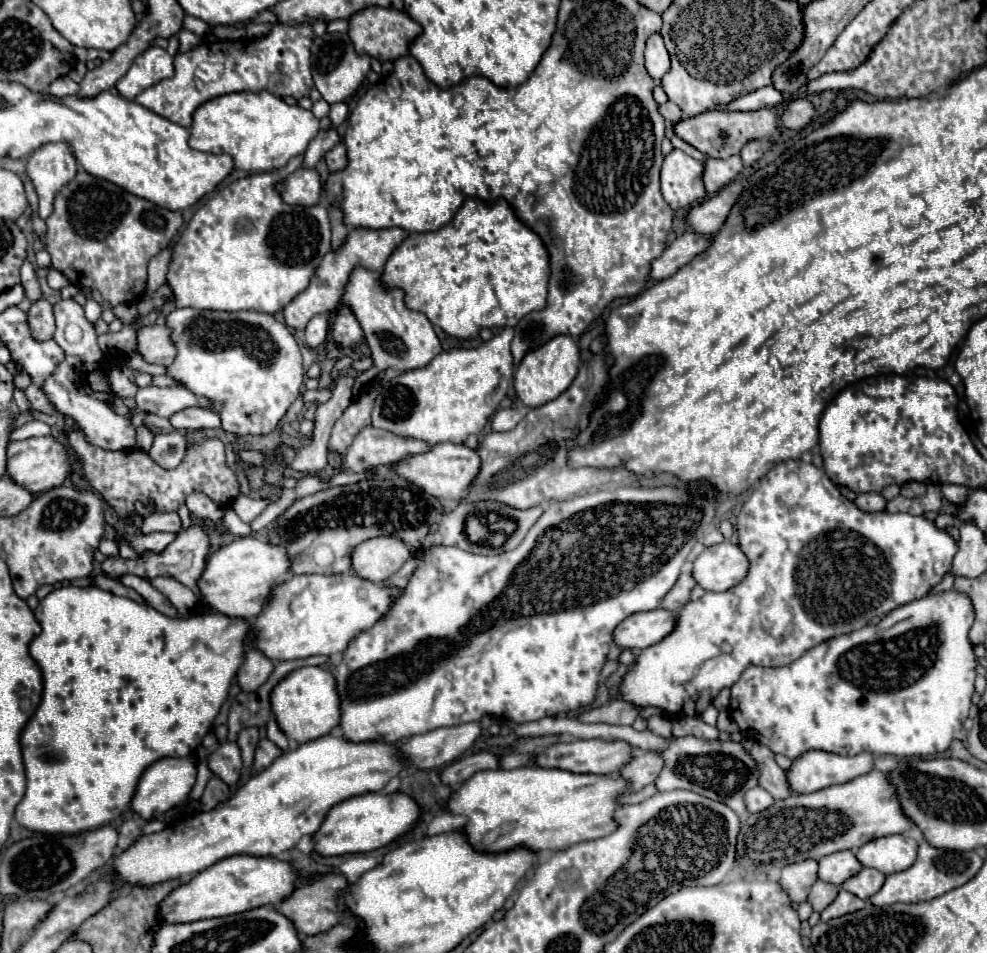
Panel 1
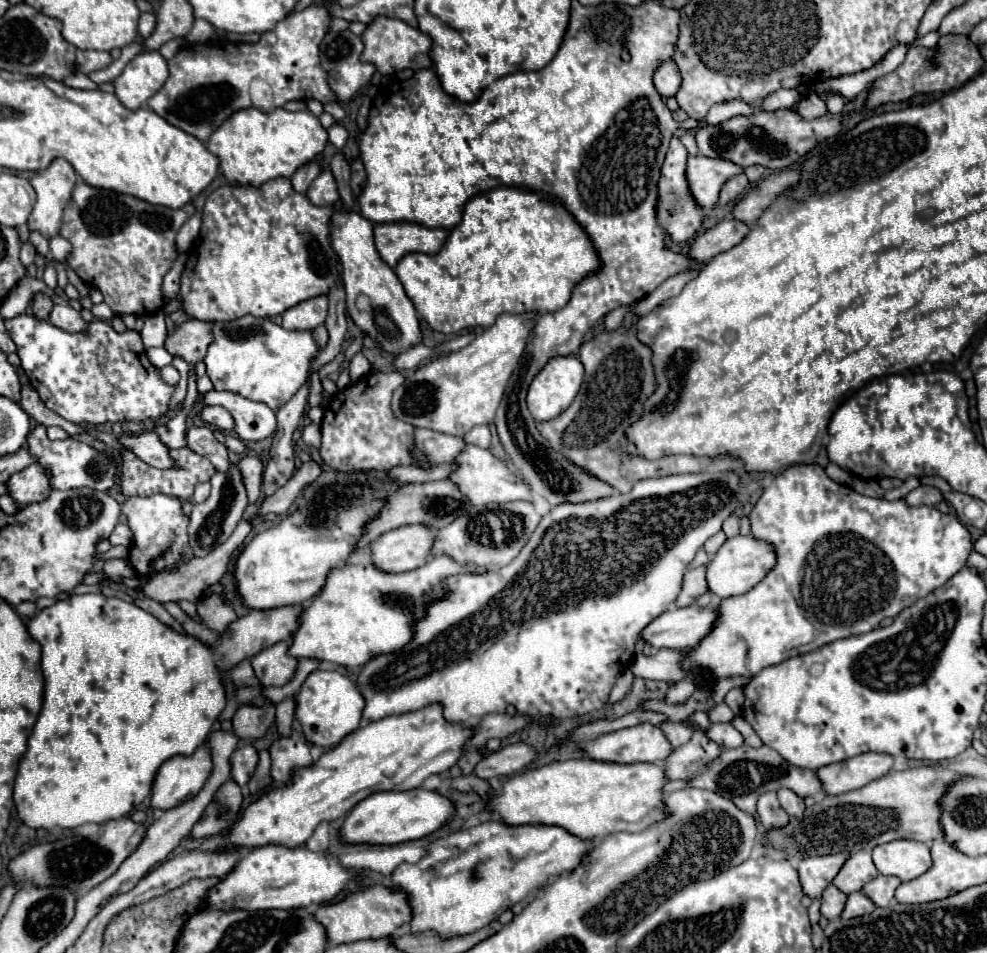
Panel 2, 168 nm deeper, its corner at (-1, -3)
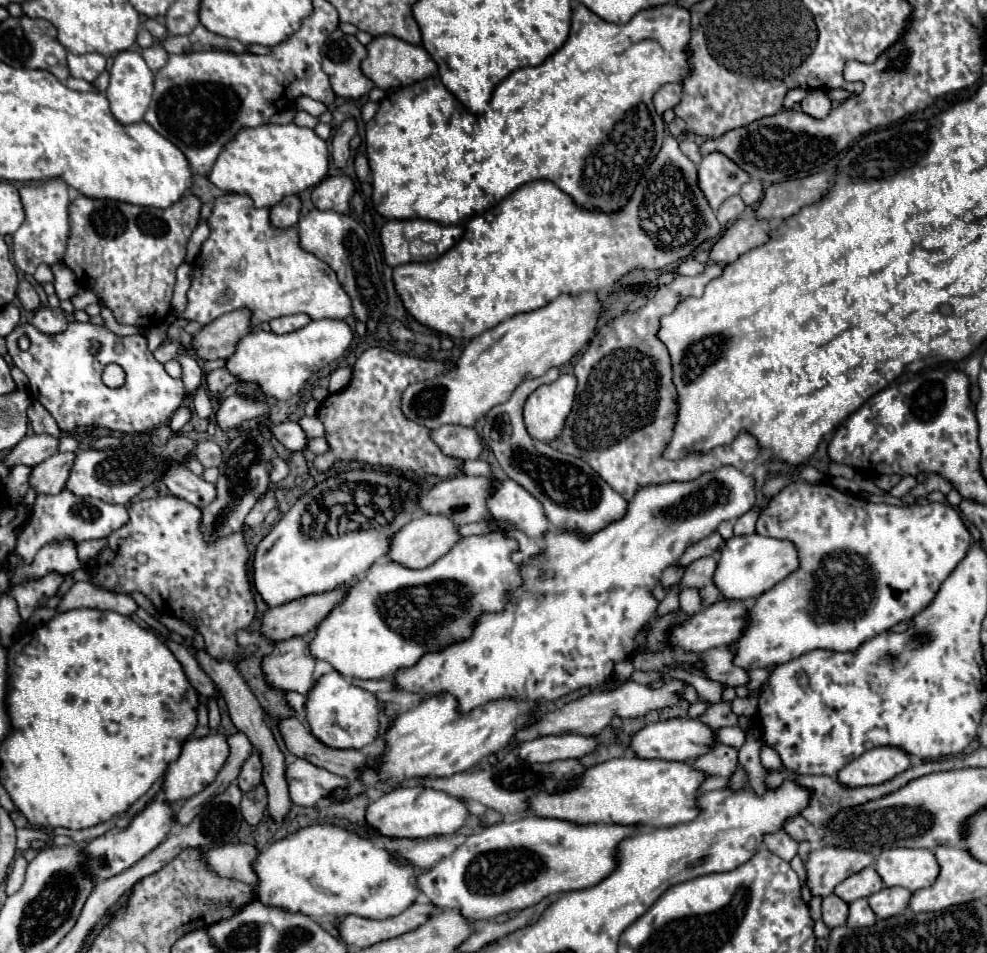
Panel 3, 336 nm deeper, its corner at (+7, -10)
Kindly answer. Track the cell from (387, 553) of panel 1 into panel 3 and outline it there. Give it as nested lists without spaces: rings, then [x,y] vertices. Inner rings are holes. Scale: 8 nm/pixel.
[[[418,511],[409,524],[405,524],[397,534],[393,534],[393,542],[389,542],[389,560],[399,562],[405,568],[419,570],[431,566],[437,558],[447,554],[459,542],[457,526],[445,516],[433,516],[427,512]]]

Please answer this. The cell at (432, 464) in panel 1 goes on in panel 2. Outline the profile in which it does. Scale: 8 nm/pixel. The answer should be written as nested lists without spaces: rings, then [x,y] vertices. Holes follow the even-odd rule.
[[[467,445],[465,451],[455,459],[459,463],[459,469],[451,475],[453,483],[469,495],[469,501],[473,505],[487,505],[487,503],[509,503],[509,501],[533,501],[529,485],[511,469],[505,461],[493,457],[487,449]]]

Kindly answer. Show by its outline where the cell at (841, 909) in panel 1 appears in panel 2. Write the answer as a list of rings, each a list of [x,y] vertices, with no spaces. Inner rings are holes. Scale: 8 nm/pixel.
[[[851,893],[847,897],[847,905],[845,905],[845,911],[841,915],[841,919],[853,919],[853,917],[861,917],[861,915],[867,915],[867,913],[873,913],[875,911],[875,903],[863,895],[863,893]]]

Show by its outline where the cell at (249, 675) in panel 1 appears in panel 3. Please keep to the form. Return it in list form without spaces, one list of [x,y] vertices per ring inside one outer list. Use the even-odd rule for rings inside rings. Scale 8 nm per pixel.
[[[289,638],[277,642],[273,652],[261,662],[265,682],[273,690],[309,694],[313,678],[315,660],[309,656],[305,638]]]

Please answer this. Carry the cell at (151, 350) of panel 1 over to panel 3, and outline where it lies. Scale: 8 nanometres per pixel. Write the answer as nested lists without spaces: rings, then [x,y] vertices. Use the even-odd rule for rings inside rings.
[[[235,310],[203,326],[191,338],[191,354],[199,360],[229,358],[235,352],[239,338],[251,330],[249,316],[249,310]]]

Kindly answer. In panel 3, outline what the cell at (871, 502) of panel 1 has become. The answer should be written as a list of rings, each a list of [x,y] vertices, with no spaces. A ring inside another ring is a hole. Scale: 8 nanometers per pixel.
[[[905,476],[905,478],[901,478],[901,482],[899,482],[895,488],[891,488],[887,494],[889,494],[889,496],[897,496],[897,498],[901,498],[901,496],[907,494],[915,484],[917,484],[917,482],[915,482],[913,476]]]

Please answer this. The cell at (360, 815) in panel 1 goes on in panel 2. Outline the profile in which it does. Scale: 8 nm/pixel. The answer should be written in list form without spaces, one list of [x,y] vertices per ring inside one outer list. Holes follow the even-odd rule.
[[[411,789],[411,791],[379,791],[377,795],[369,795],[353,807],[347,819],[341,825],[341,837],[349,843],[379,843],[379,845],[395,845],[403,841],[421,839],[439,827],[443,827],[455,815],[455,805],[439,795],[437,791],[427,789]]]

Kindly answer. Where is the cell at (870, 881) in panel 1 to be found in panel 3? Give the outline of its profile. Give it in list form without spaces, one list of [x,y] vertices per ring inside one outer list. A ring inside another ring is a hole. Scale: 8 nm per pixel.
[[[883,888],[877,894],[871,894],[867,902],[879,918],[889,918],[889,916],[897,916],[907,908],[909,896],[911,892],[907,888]]]

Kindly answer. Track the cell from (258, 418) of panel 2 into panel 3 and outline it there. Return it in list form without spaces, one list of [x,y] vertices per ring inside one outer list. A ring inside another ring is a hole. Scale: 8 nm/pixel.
[[[263,418],[261,426],[267,428],[287,450],[303,450],[305,444],[307,444],[307,436],[303,434],[303,430],[297,422],[287,420],[287,422],[281,422],[281,424],[275,424],[269,418]]]

